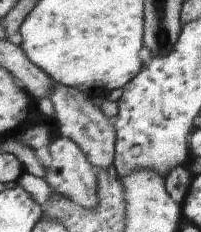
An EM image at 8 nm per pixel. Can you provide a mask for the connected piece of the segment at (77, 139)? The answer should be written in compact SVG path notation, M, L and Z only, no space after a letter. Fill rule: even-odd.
M54 82L48 98L52 101L56 111L55 118L61 136L73 140L78 145L78 148L86 154L88 162L95 171L108 170L114 160L116 140L116 131L114 126L110 124L109 117L104 115L100 107L95 106L85 94L78 92L76 88L64 86L64 84Z

